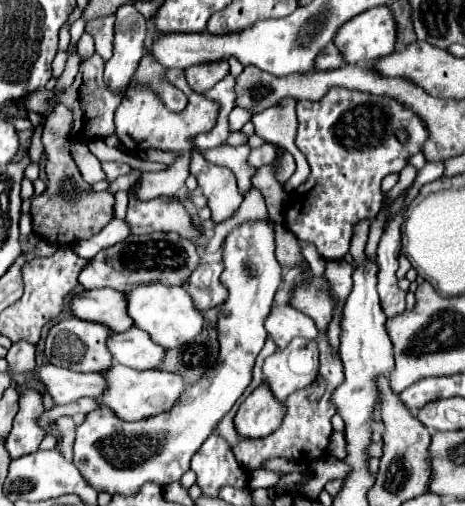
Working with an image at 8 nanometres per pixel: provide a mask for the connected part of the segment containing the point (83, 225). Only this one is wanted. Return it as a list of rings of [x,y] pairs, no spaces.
[[[56,105],[54,113],[46,121],[42,143],[46,149],[46,173],[48,187],[40,197],[32,199],[32,225],[34,233],[44,237],[52,245],[72,245],[82,239],[92,237],[114,217],[114,195],[94,193],[92,187],[82,179],[72,155],[70,155],[70,129],[72,129],[72,109],[66,105]]]

